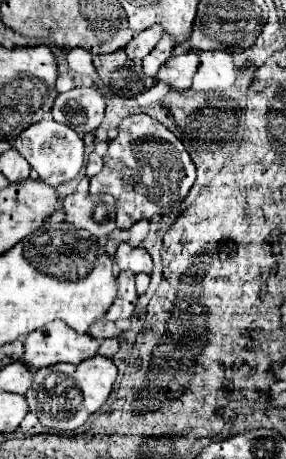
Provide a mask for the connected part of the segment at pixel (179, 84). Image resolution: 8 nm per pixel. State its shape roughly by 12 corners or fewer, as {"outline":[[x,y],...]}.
{"outline":[[199,50],[171,56],[157,72],[173,90],[187,90]]}

